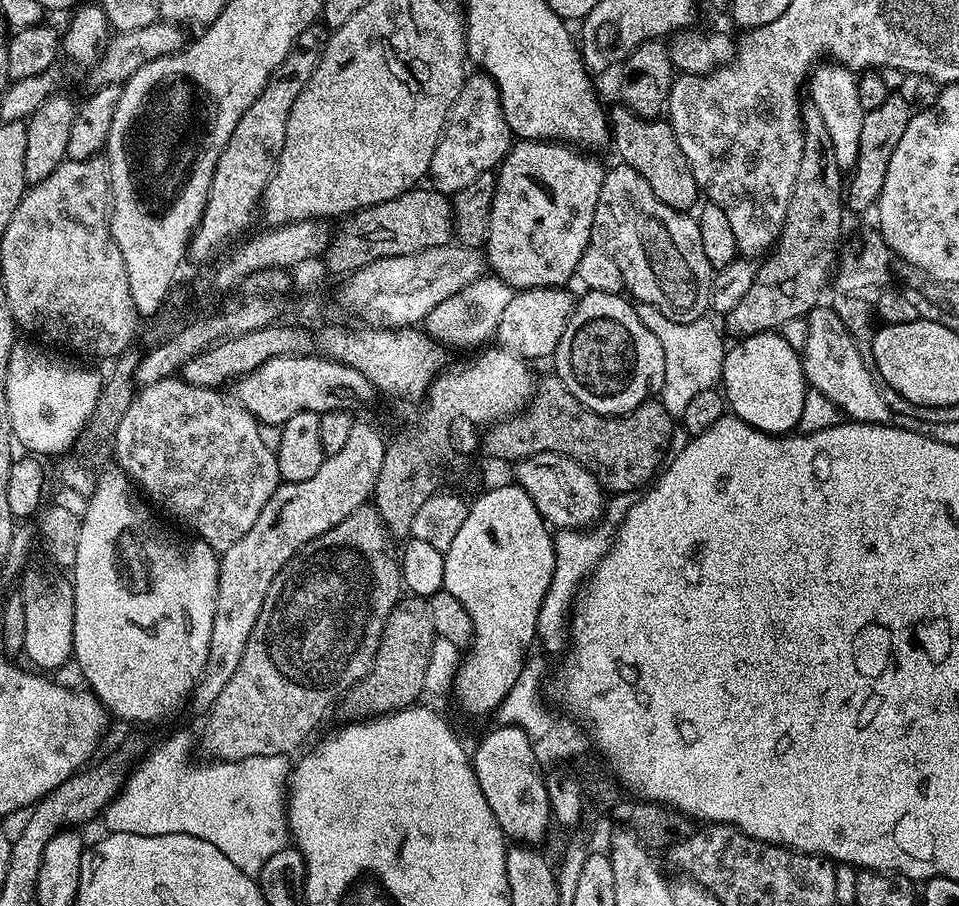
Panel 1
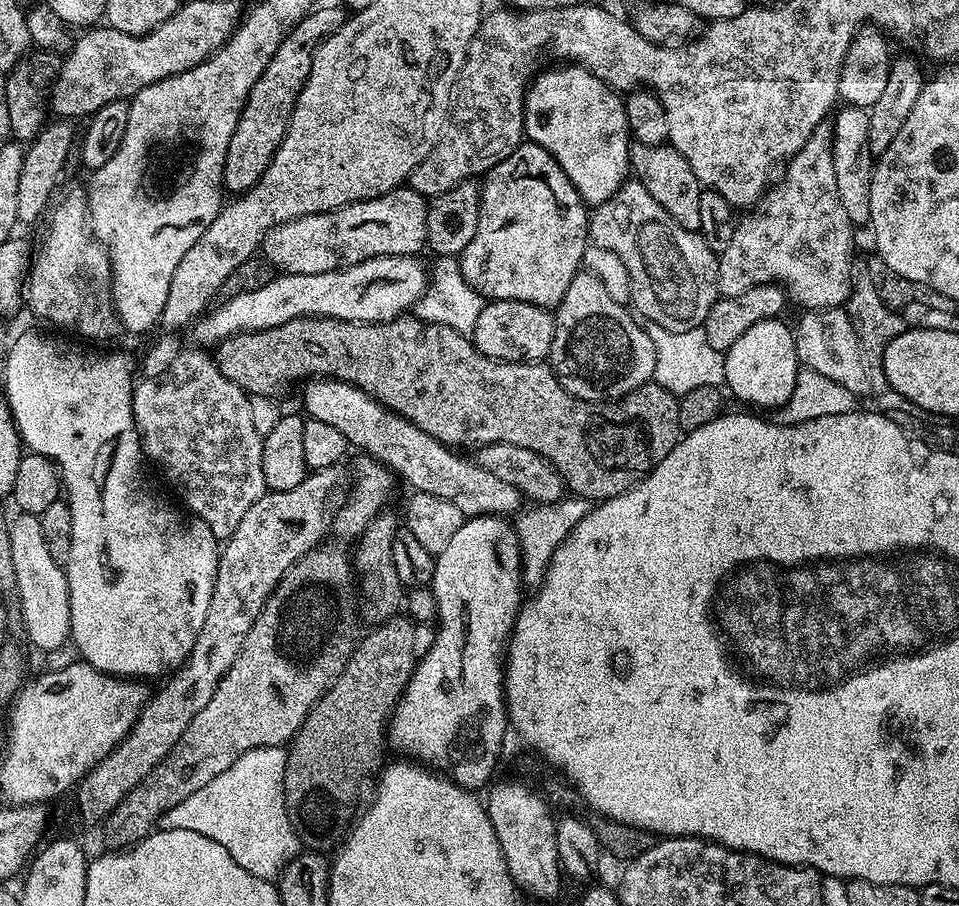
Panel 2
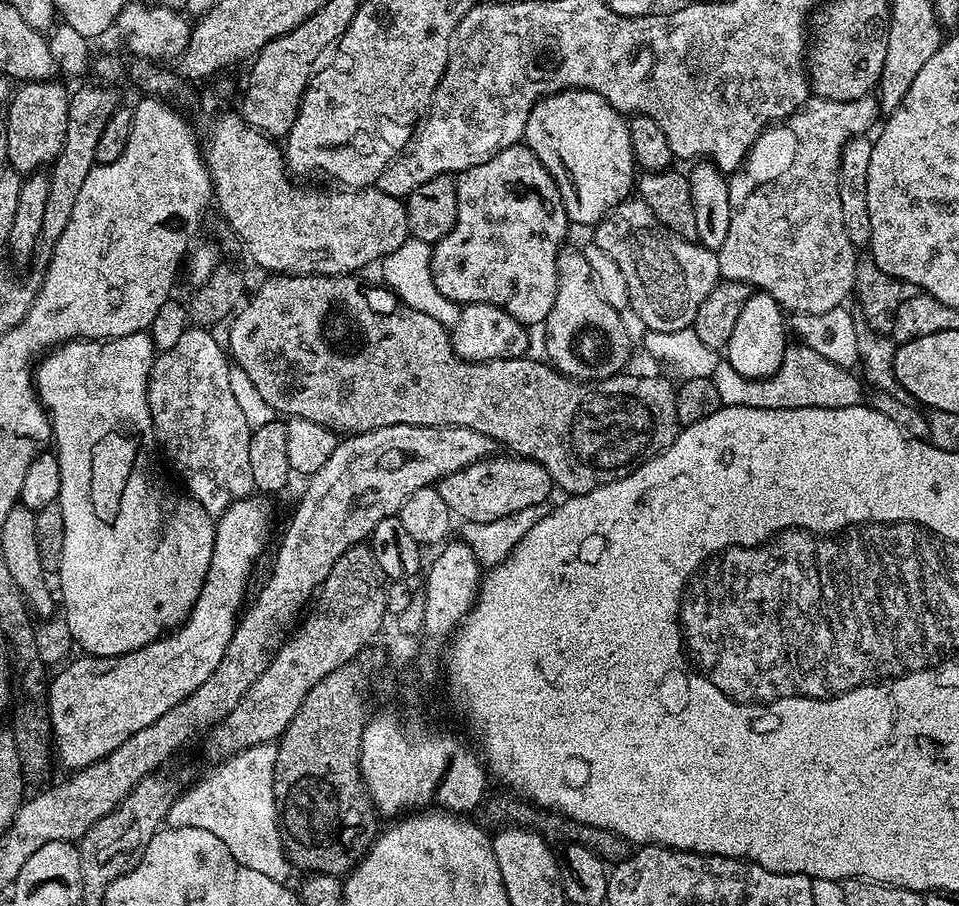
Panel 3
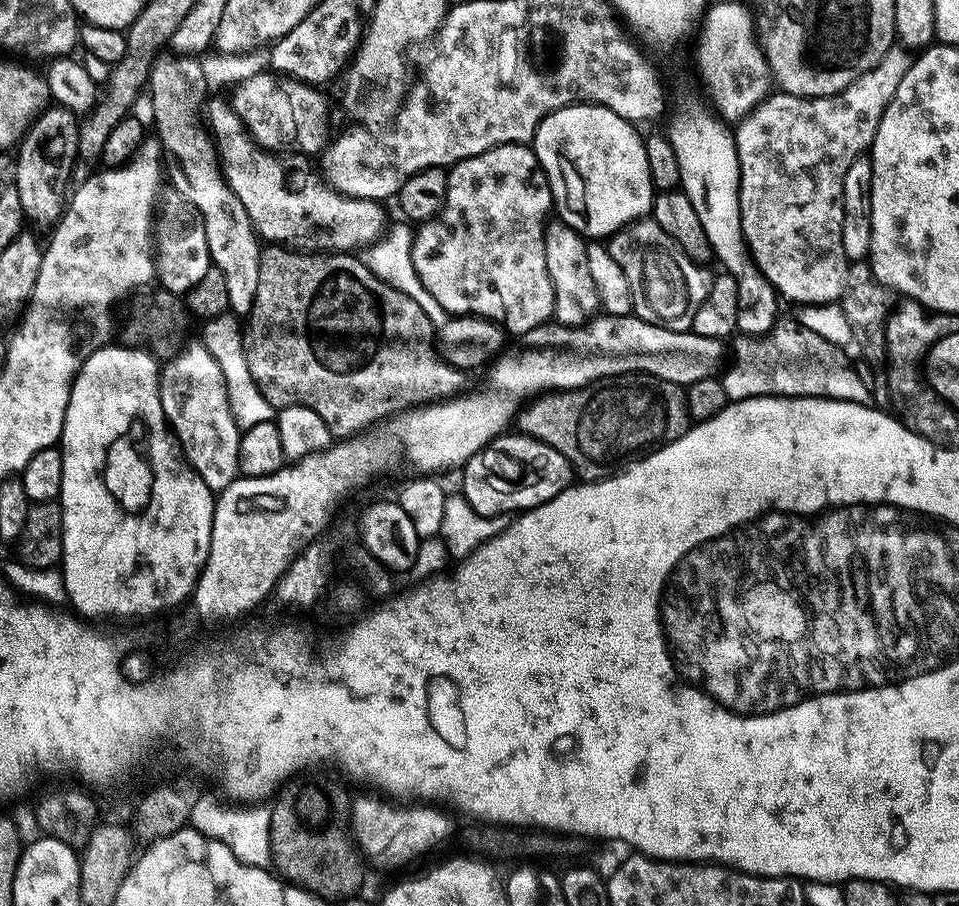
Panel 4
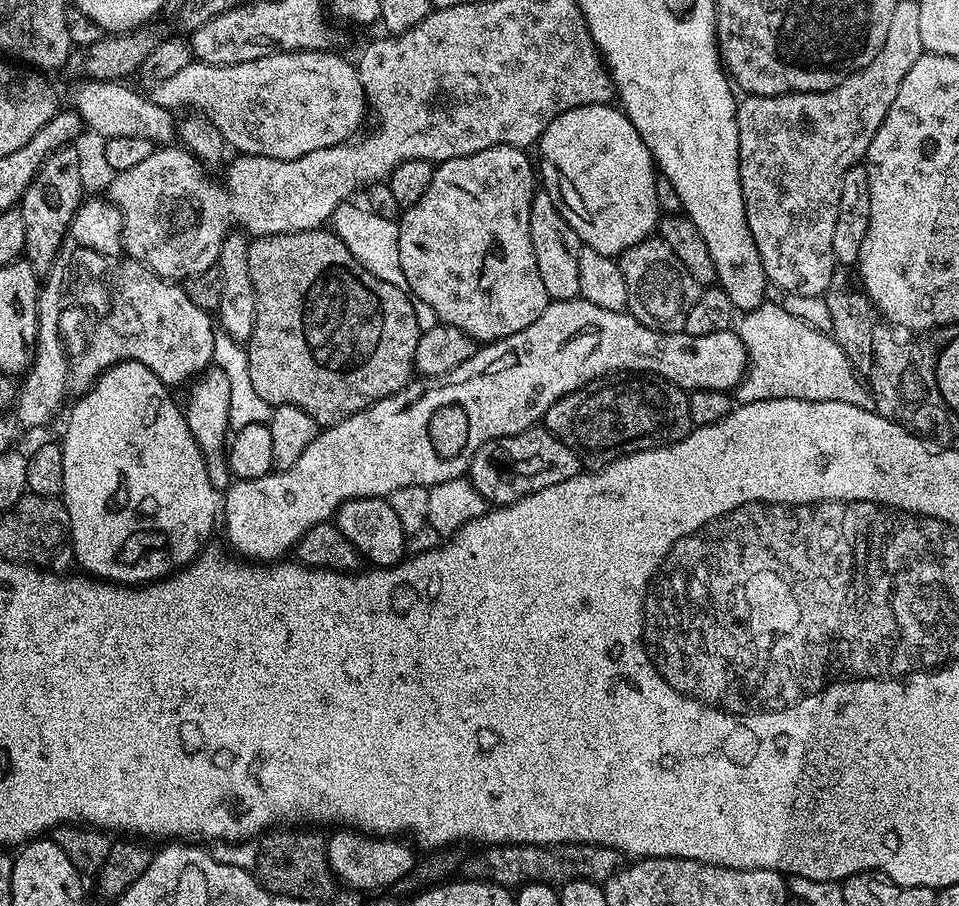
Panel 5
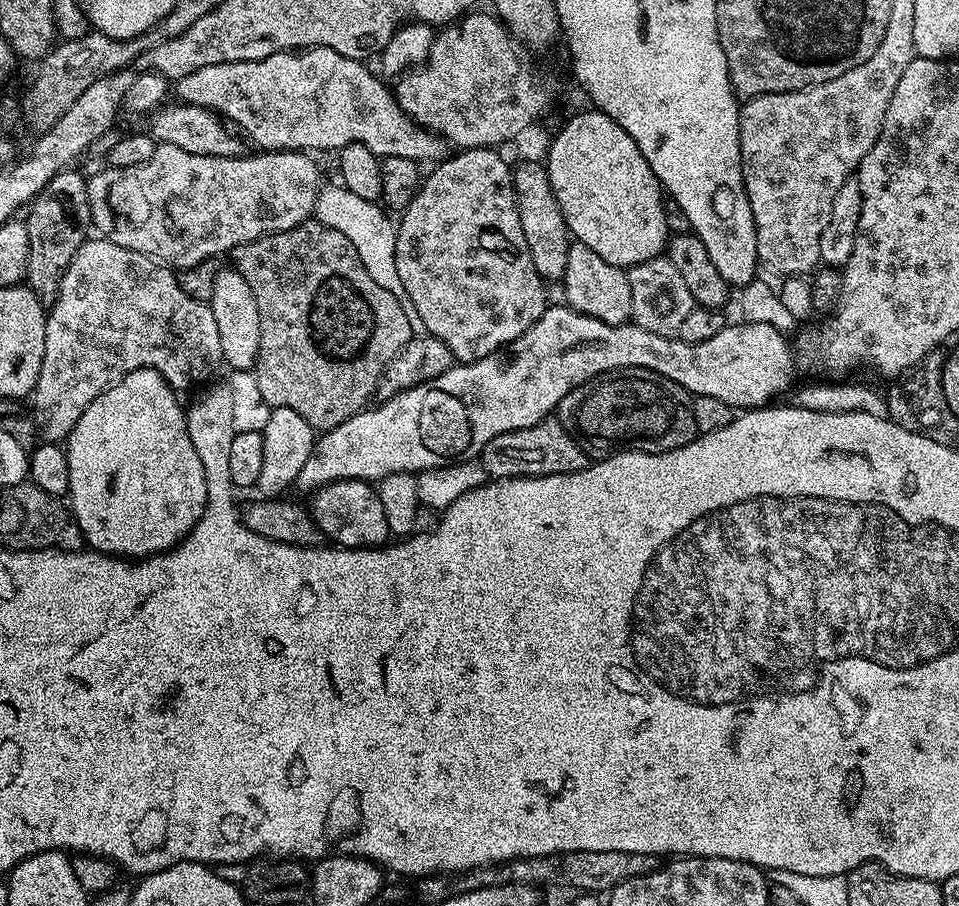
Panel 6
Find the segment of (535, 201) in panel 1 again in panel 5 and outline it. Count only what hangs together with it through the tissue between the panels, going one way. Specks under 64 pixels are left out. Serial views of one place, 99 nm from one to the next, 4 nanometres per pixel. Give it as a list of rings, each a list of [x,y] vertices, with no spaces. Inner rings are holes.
[[[499,144],[498,146],[490,146],[490,150],[478,150],[478,154],[470,154],[469,156],[459,156],[458,158],[439,161],[439,163],[433,167],[430,186],[426,186],[426,194],[422,194],[422,198],[418,198],[418,202],[414,202],[414,206],[403,209],[402,215],[398,220],[400,225],[400,229],[398,230],[398,262],[402,262],[402,274],[406,274],[406,282],[408,283],[407,291],[411,293],[419,303],[430,305],[439,323],[458,326],[458,330],[462,330],[469,338],[477,342],[495,342],[506,338],[510,334],[518,334],[522,330],[526,330],[526,326],[530,326],[530,322],[538,322],[542,310],[546,310],[546,306],[550,302],[546,294],[546,286],[542,286],[542,274],[538,274],[538,262],[534,262],[534,246],[530,242],[530,202],[538,190],[538,172],[534,167],[533,157],[531,160],[531,158],[527,156],[528,154],[525,149],[516,148],[513,144]]]

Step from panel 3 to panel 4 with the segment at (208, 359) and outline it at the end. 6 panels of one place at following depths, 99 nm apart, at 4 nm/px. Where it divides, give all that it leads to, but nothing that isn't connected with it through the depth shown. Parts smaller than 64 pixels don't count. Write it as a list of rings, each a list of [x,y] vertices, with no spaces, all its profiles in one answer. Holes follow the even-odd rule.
[[[203,339],[192,340],[177,356],[163,361],[160,369],[160,402],[162,414],[168,420],[181,453],[192,469],[200,475],[202,482],[214,494],[220,493],[240,475],[238,446],[242,429],[230,414],[230,402],[226,384],[218,362],[214,362],[210,350],[206,350]]]

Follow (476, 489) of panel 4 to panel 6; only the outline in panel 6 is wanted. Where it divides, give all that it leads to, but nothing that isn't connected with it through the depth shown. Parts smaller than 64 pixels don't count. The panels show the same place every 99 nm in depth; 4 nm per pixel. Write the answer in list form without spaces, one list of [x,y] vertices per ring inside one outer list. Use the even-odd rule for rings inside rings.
[[[556,418],[543,420],[522,430],[498,434],[498,438],[490,438],[478,460],[493,480],[510,480],[513,476],[570,474],[587,468],[590,463],[590,457]]]

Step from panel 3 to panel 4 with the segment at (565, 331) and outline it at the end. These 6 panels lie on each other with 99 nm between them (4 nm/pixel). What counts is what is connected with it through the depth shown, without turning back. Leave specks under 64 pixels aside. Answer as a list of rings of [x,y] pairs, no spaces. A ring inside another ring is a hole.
[[[559,218],[549,219],[544,225],[546,246],[546,274],[554,286],[554,320],[557,324],[580,326],[601,311],[598,290],[594,290],[594,277],[590,275],[590,261],[586,259],[586,240]]]

